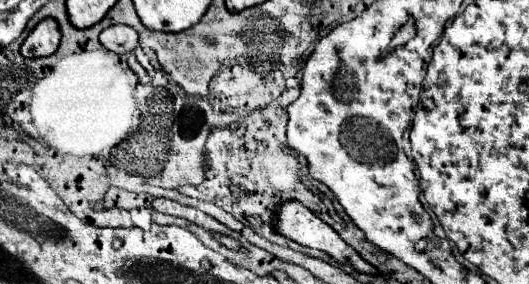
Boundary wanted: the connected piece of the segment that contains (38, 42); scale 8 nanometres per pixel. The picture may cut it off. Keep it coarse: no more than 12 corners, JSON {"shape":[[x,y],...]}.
{"shape":[[43,20],[23,42],[23,58],[51,56],[59,26]]}

